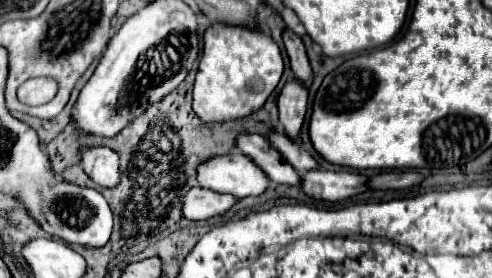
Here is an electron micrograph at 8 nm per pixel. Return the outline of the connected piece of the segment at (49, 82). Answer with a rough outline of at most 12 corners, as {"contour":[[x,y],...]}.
{"contour":[[29,78],[17,90],[27,106],[47,104],[59,90],[55,78]]}

